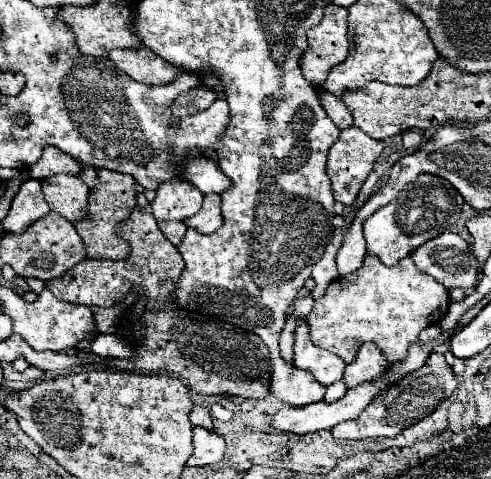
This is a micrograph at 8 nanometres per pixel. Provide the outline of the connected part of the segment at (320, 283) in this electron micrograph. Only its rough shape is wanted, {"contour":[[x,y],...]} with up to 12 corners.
{"contour":[[355,212],[345,218],[345,226],[335,232],[321,260],[313,268],[313,298],[339,276],[335,254],[343,242]]}

